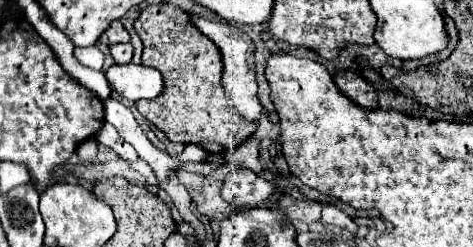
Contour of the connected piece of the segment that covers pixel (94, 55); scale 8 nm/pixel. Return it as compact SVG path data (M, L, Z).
M93 45L93 47L75 47L73 51L73 57L83 65L83 67L89 67L89 69L95 69L95 71L101 71L103 67L103 53Z

